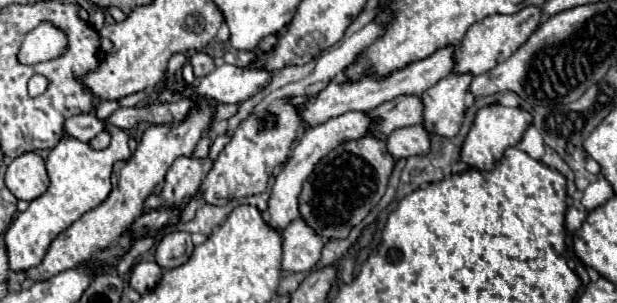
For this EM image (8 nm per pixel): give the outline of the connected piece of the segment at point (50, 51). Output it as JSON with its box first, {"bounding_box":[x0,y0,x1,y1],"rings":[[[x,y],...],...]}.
{"bounding_box":[21,21,67,65],"rings":[[[45,21],[25,35],[21,45],[21,63],[35,65],[41,61],[51,61],[53,57],[61,57],[61,53],[67,49],[67,43],[65,31]]]}

